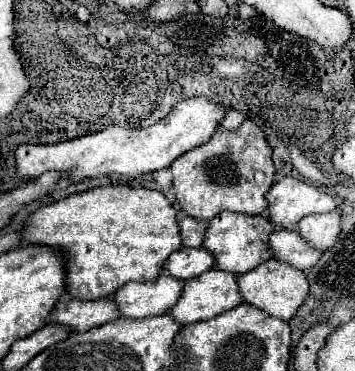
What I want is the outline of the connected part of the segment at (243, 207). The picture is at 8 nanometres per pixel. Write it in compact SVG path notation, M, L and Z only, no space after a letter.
M249 118L237 130L219 130L207 144L177 158L171 170L181 210L201 220L211 220L223 210L263 214L267 210L265 194L275 180L271 146L263 130Z

